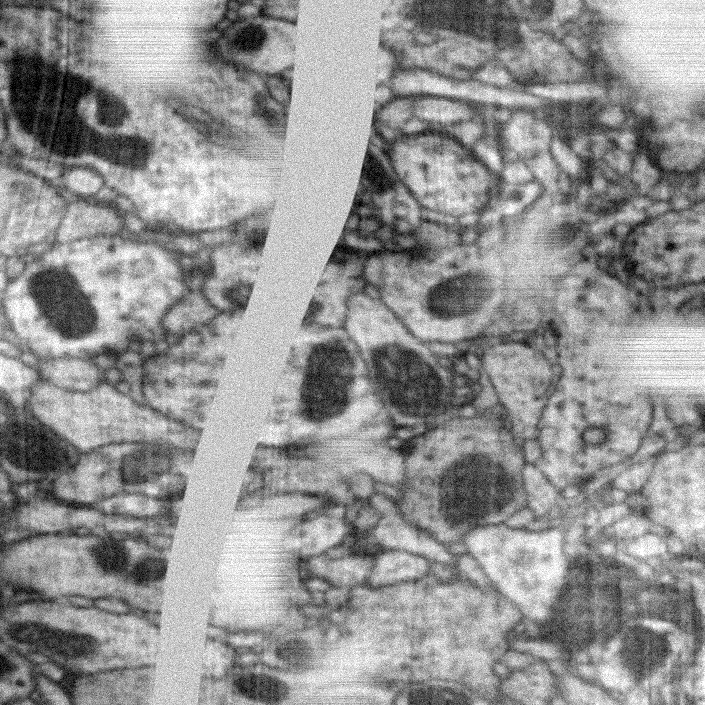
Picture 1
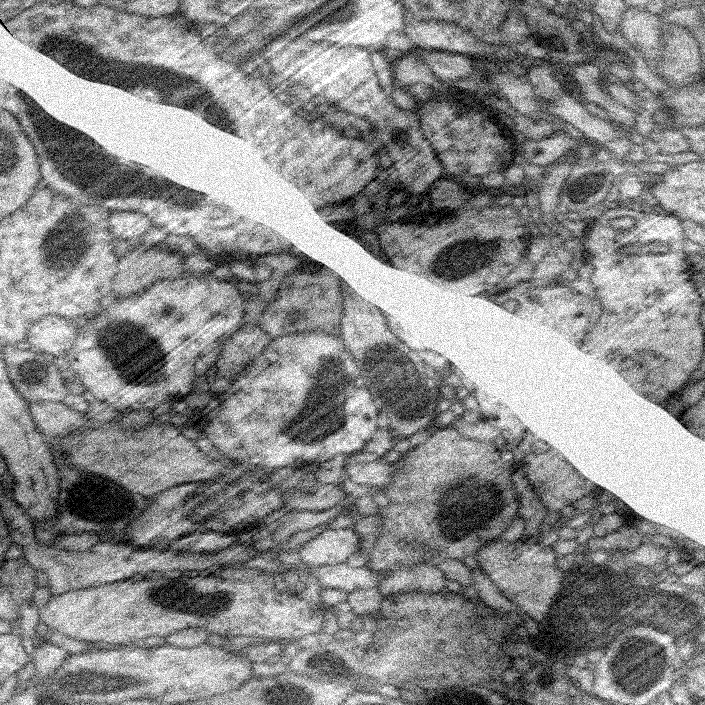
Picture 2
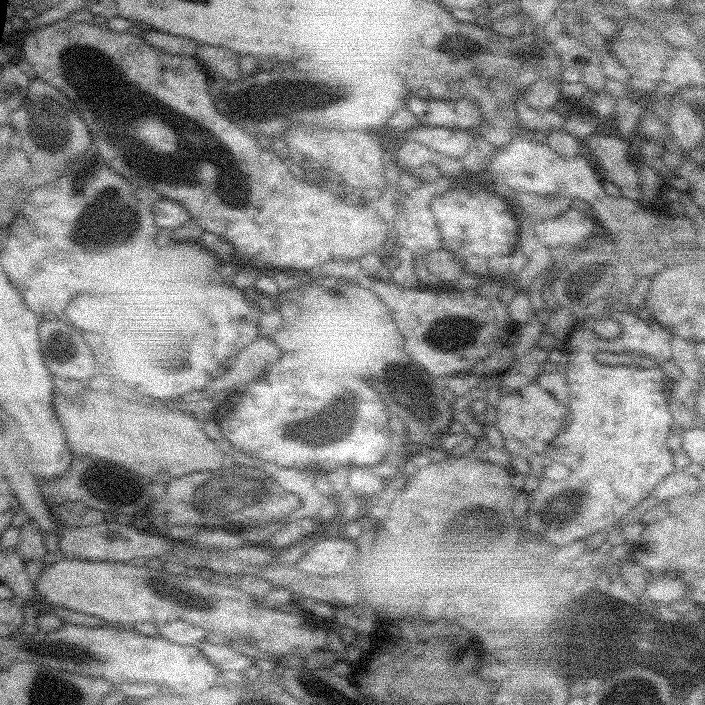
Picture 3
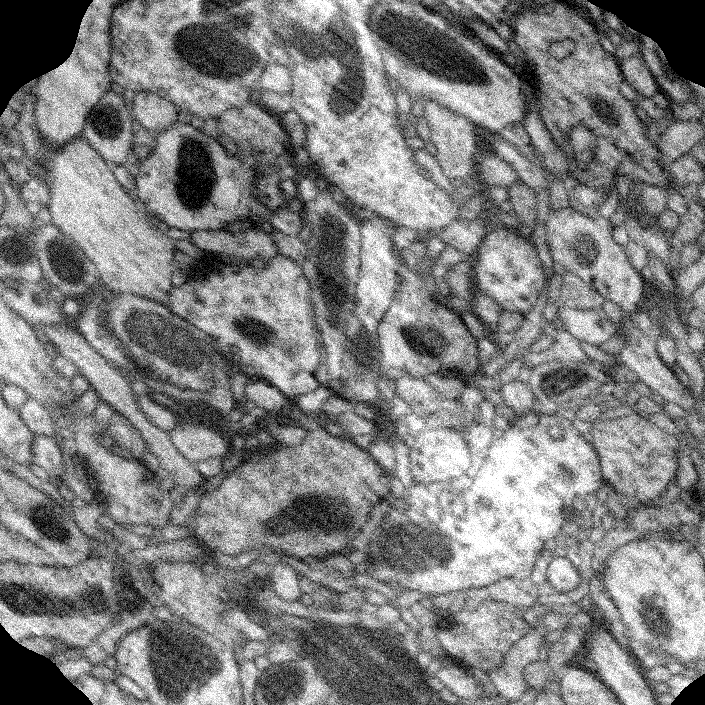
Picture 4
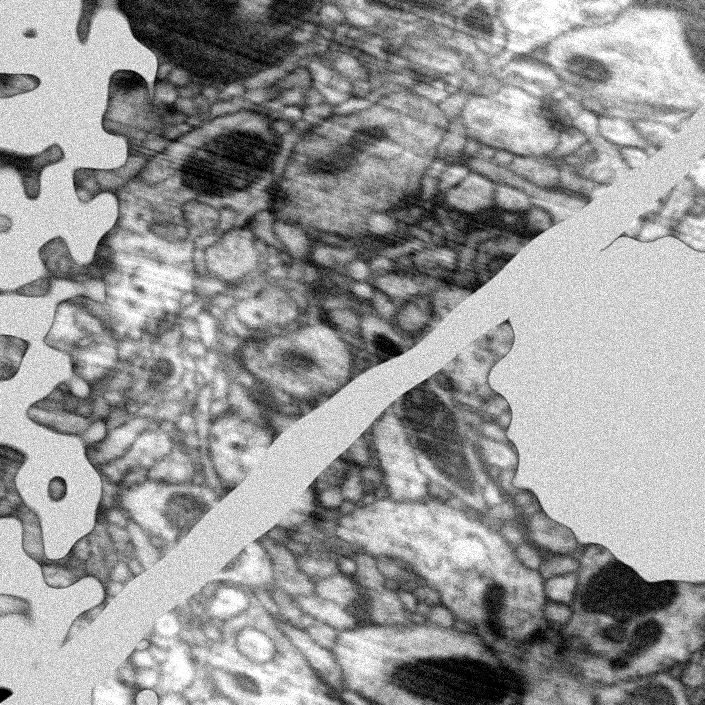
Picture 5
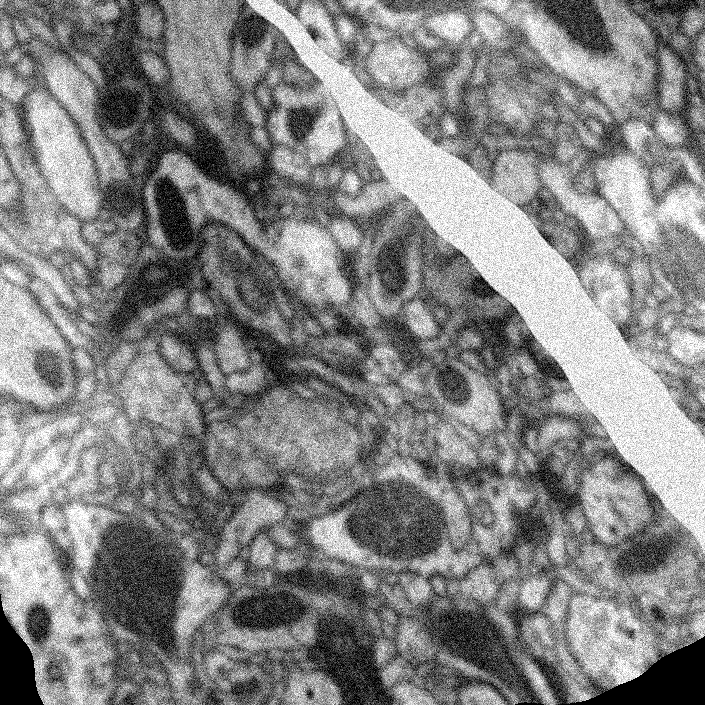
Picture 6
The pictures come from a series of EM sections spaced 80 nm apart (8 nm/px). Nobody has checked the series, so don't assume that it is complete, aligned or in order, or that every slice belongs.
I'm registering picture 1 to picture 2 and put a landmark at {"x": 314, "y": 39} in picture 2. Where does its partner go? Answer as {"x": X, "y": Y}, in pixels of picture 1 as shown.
{"x": 218, "y": 70}

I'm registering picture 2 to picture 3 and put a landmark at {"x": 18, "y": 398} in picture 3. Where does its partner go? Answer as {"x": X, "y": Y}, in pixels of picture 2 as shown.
{"x": 0, "y": 429}

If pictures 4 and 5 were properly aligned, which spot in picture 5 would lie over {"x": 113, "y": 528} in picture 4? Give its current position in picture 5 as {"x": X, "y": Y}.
{"x": 524, "y": 84}

